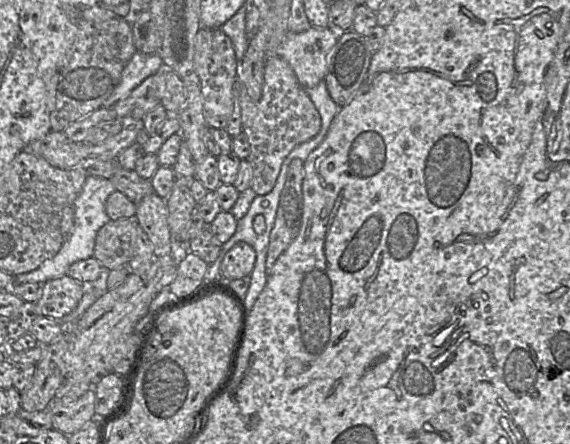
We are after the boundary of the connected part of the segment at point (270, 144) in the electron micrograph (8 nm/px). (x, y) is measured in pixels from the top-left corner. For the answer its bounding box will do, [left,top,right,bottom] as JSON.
[240,56,321,195]

